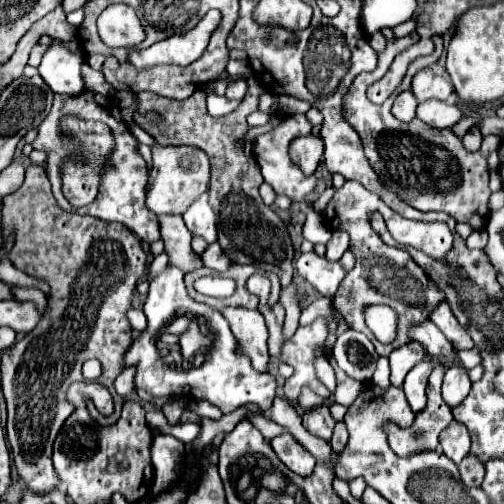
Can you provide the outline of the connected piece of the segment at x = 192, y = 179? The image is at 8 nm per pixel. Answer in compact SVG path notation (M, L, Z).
M152 146L152 170L146 206L156 214L184 214L184 208L192 204L200 192L208 190L210 164L204 152L198 152L192 146Z

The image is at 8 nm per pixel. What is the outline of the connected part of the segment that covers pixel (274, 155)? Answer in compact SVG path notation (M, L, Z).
M288 114L284 116L284 120L280 124L276 124L272 130L268 130L266 134L258 136L254 142L254 160L260 166L260 172L264 176L264 182L268 182L276 194L286 194L292 200L300 200L306 198L308 194L314 192L318 178L316 176L306 176L300 166L296 166L290 156L288 156L288 146L294 138L302 136L302 134L310 134L312 132L312 124L306 118L306 114Z

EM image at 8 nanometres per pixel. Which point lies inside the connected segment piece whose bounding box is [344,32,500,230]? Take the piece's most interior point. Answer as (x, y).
(429, 168)

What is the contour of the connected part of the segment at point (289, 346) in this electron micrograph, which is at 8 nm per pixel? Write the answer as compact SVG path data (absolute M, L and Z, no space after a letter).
M316 318L312 324L298 328L296 334L284 344L282 362L294 368L294 374L284 382L282 388L284 398L288 398L288 402L296 400L302 386L310 386L312 392L316 392L324 400L330 396L328 388L318 380L314 370L316 348L322 346L326 338L328 338L328 322L326 318Z

